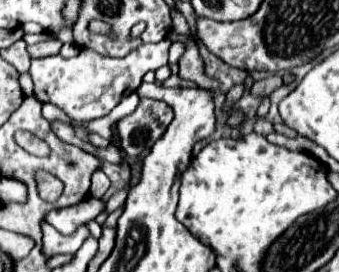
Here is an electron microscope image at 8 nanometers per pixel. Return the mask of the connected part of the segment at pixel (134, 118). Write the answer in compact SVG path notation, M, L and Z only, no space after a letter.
M140 99L138 109L122 117L118 123L122 151L126 155L138 155L152 147L162 137L172 119L174 111L168 103L156 99Z

